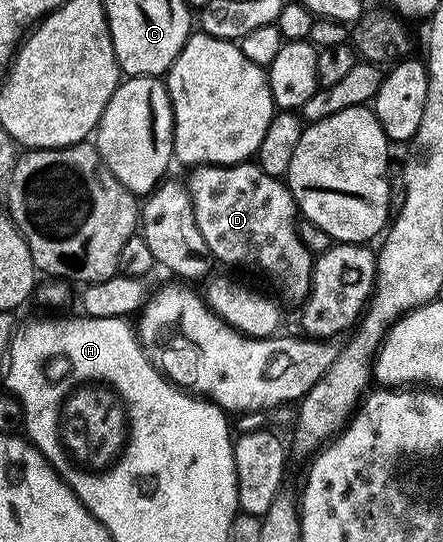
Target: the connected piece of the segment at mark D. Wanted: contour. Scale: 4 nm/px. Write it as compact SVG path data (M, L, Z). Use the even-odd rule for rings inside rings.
M250 163L240 164L235 166L199 166L194 169L195 172L189 179L189 191L191 193L191 201L195 204L195 221L197 226L201 230L201 234L205 238L207 243L207 251L212 257L215 256L223 264L236 264L239 268L260 268L273 283L279 284L279 292L288 300L291 304L297 304L297 306L304 305L309 295L309 287L311 286L311 275L314 272L315 263L313 261L313 255L309 249L303 245L303 240L299 237L299 232L295 229L295 212L297 216L297 205L295 197L288 185L283 180L275 180L272 176L266 176L260 168L252 166ZM238 184L251 184L251 188L247 188L244 192L239 192Z

